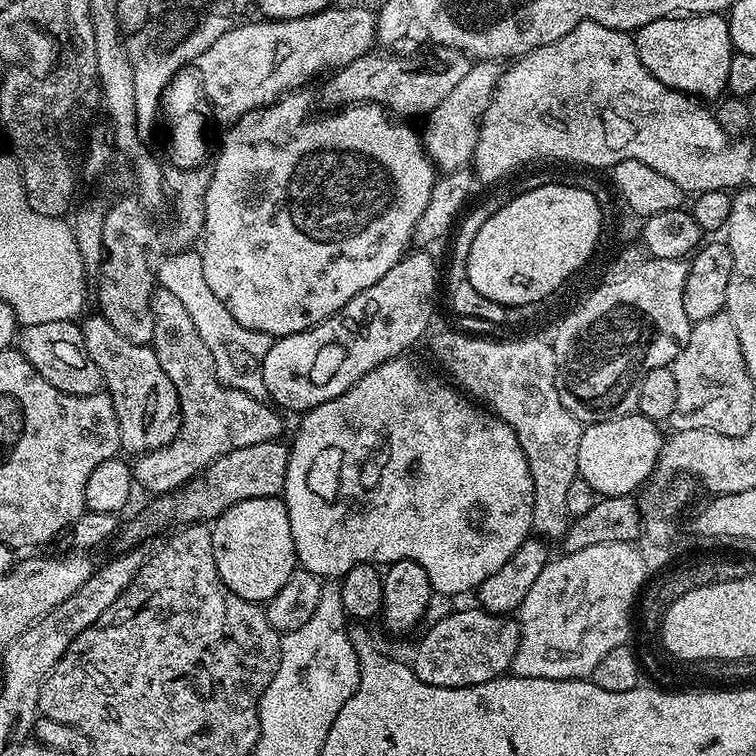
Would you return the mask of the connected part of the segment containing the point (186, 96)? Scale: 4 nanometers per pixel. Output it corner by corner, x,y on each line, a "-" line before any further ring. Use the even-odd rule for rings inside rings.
194,62
180,67
163,88
160,100
159,115
168,130
169,163
180,169
199,168
205,165
208,154
206,142
206,118
211,115
211,104
205,98
205,87
202,83
202,72

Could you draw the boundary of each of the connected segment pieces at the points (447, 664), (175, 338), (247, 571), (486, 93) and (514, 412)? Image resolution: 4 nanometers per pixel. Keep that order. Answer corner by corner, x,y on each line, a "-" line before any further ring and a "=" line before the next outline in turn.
479,606
464,608
461,612
452,612
444,616
424,637
416,648
416,657
410,660
410,666
430,686
443,688
465,688
482,682
497,680
511,669
514,654
518,650
520,641
519,623
511,615
498,612
485,612
=
157,287
152,293
152,317
154,334
150,346
155,350
162,370
166,370
166,378
174,382
174,390
180,403
180,429
165,448
137,455
131,461
132,478
139,487
141,484
146,491
152,492
148,494
173,492
175,488
197,479
218,458
230,454
230,450
242,450
242,446
255,446
257,442
270,442
283,437
284,424
280,421
281,413
271,403
255,400
250,394
242,394
240,390
226,388
220,383
214,370
214,357
210,355
206,342
202,342
189,312
182,307
182,302
175,294
=
267,496
266,498
250,498
246,502
238,502
230,506
220,516
216,517
211,525
212,553
216,563
220,580
224,586
241,596
243,600
253,602
267,602
286,586
286,578
296,571
298,561
294,550
294,538
290,534
290,518
288,511
280,496
=
477,60
466,75
434,110
429,112
423,121
422,139
424,151
432,159
433,165
441,173
456,172
473,163
480,137
480,124
488,109
488,104
496,94
496,86
500,82
502,68
495,60
=
444,332
433,338
432,352
444,363
445,370
457,380
455,383
473,401
479,402
492,415
506,422
510,430
514,430
534,478
532,526
535,535
548,542
563,541
570,523
566,510
566,494
570,491
570,482
578,479
578,442
582,425
574,418
574,414
570,414
570,410
566,410
566,406
562,406
562,398
558,398
553,345
544,340
475,340
460,332

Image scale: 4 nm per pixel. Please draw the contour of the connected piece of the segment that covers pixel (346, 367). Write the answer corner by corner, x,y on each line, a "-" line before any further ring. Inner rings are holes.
412,250
405,254
395,266
386,270
386,274
382,274
382,278
378,278
378,282
374,282
374,286
350,298
343,310
323,320
317,328
273,339
262,362
262,378
266,382
267,399
277,409
289,408
297,414
309,412
311,408
322,406
322,402
330,402
350,390
350,386
374,370
374,366
382,366
382,362
409,351
407,348
427,330
436,308
436,260
428,253
431,251
416,251
420,252

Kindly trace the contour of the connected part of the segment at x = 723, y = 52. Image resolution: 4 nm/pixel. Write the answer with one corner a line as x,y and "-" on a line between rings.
706,12
667,16
637,28
634,39
642,66
646,66
646,70
650,70
650,74
654,74
654,78
658,78
665,88
684,92
693,98
719,97
727,89
734,49
730,42
728,21
723,15

